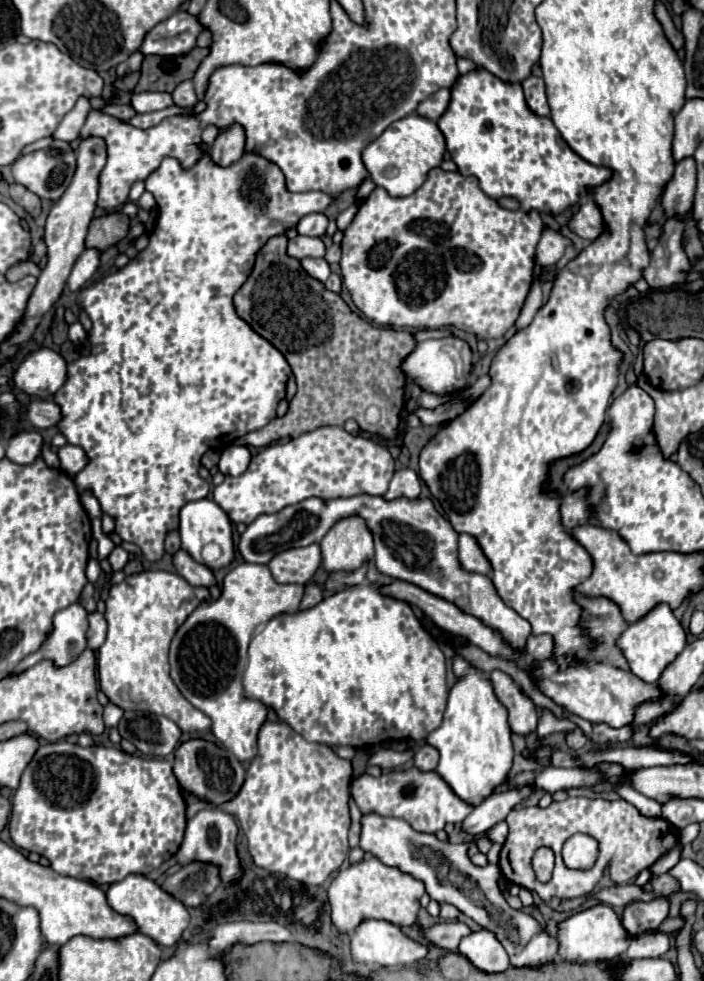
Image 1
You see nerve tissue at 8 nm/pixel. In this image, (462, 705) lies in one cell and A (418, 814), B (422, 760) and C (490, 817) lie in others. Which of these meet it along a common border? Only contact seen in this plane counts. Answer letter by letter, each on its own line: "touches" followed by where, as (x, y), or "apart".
A: touches (453, 790)
B: touches (437, 752)
C: touches (483, 800)

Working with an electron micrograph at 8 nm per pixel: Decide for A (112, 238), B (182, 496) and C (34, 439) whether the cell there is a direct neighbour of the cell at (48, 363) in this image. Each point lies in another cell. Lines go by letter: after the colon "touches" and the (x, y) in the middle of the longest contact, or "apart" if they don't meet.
A: apart
B: touches (63, 383)
C: apart

